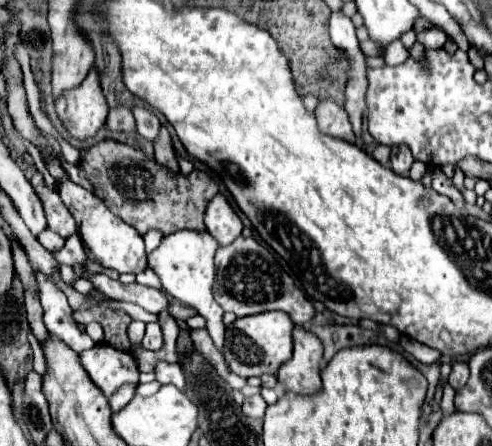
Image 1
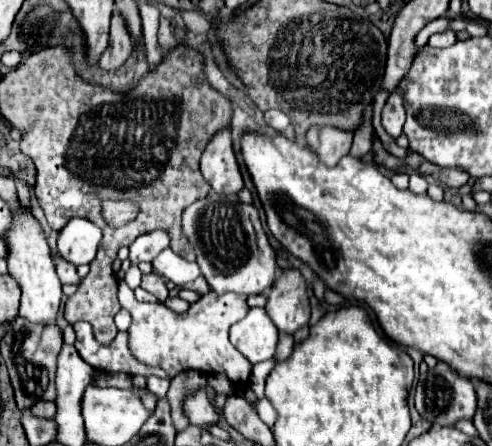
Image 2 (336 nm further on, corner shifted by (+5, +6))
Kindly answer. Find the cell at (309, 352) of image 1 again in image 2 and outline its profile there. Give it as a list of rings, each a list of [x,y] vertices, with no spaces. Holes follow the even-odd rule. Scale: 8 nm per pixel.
[[[287,270],[267,292],[265,310],[279,332],[293,334],[309,324],[311,308],[307,284],[297,270]]]

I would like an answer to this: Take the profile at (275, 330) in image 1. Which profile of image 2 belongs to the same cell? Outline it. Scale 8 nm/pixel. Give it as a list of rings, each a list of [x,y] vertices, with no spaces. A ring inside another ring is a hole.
[[[251,308],[245,320],[233,324],[231,344],[249,358],[251,364],[273,358],[279,342],[279,332],[265,308]]]

